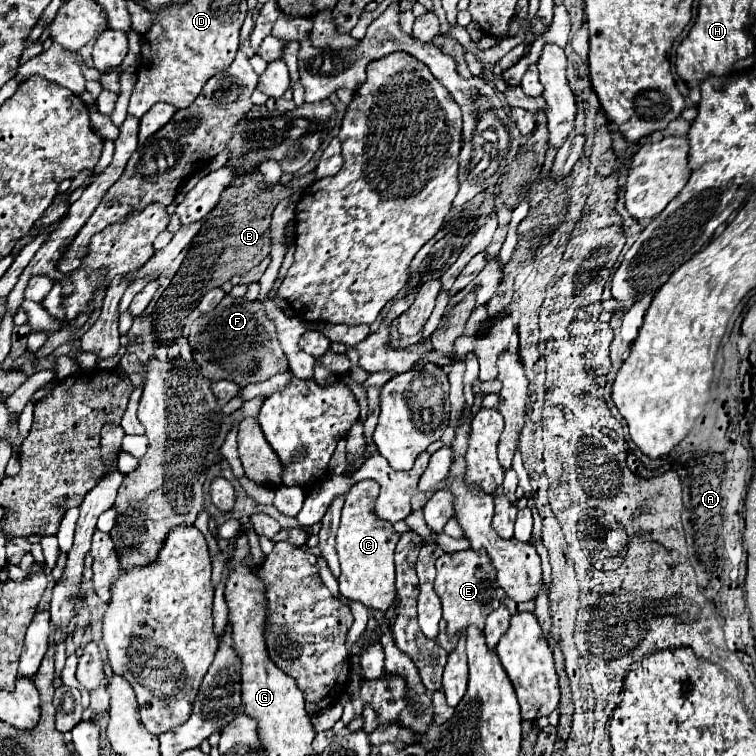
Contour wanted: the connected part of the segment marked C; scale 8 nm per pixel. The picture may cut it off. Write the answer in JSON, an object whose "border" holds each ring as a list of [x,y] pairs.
{"border":[[[360,481],[346,493],[346,503],[342,509],[342,521],[336,535],[336,551],[340,557],[342,573],[338,577],[340,593],[350,601],[360,601],[368,609],[386,613],[396,601],[396,579],[394,579],[394,547],[400,535],[394,531],[392,523],[380,521],[374,513],[374,503],[380,493],[376,481]]]}

